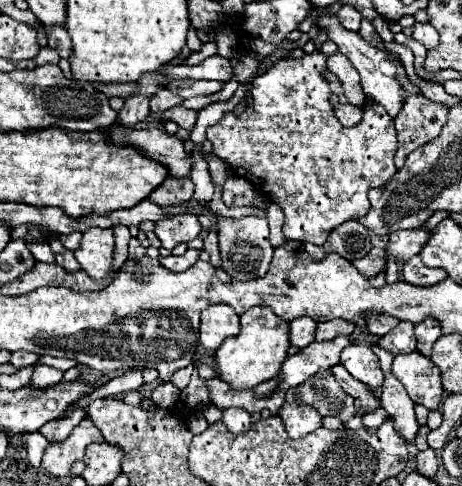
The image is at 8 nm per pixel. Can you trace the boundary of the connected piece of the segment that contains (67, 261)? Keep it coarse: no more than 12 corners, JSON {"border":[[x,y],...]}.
{"border":[[70,250],[56,254],[56,264],[68,272],[80,268],[74,252]]}

